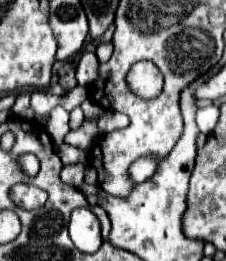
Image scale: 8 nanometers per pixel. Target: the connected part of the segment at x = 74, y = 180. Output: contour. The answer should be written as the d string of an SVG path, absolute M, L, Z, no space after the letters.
M82 164L64 166L62 172L60 172L60 178L62 178L66 184L70 184L70 186L80 188L82 182L84 182L84 166L82 166Z

